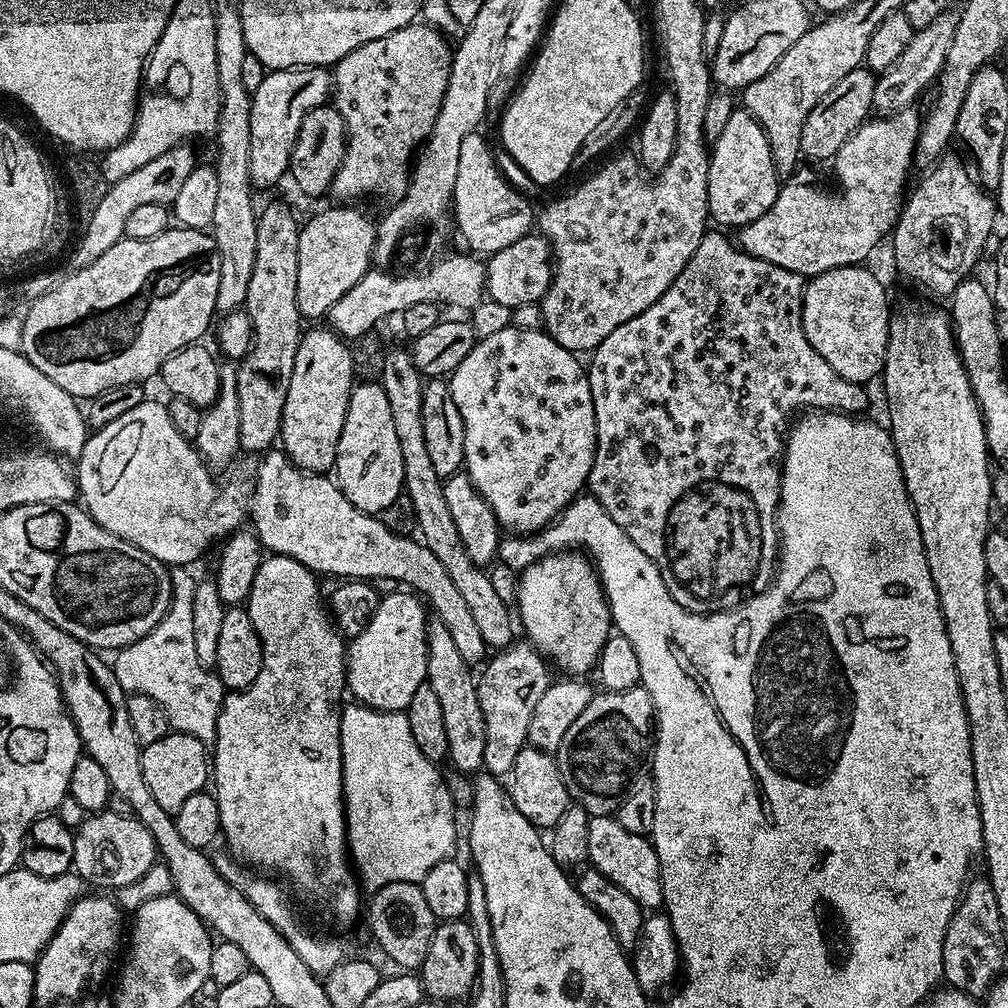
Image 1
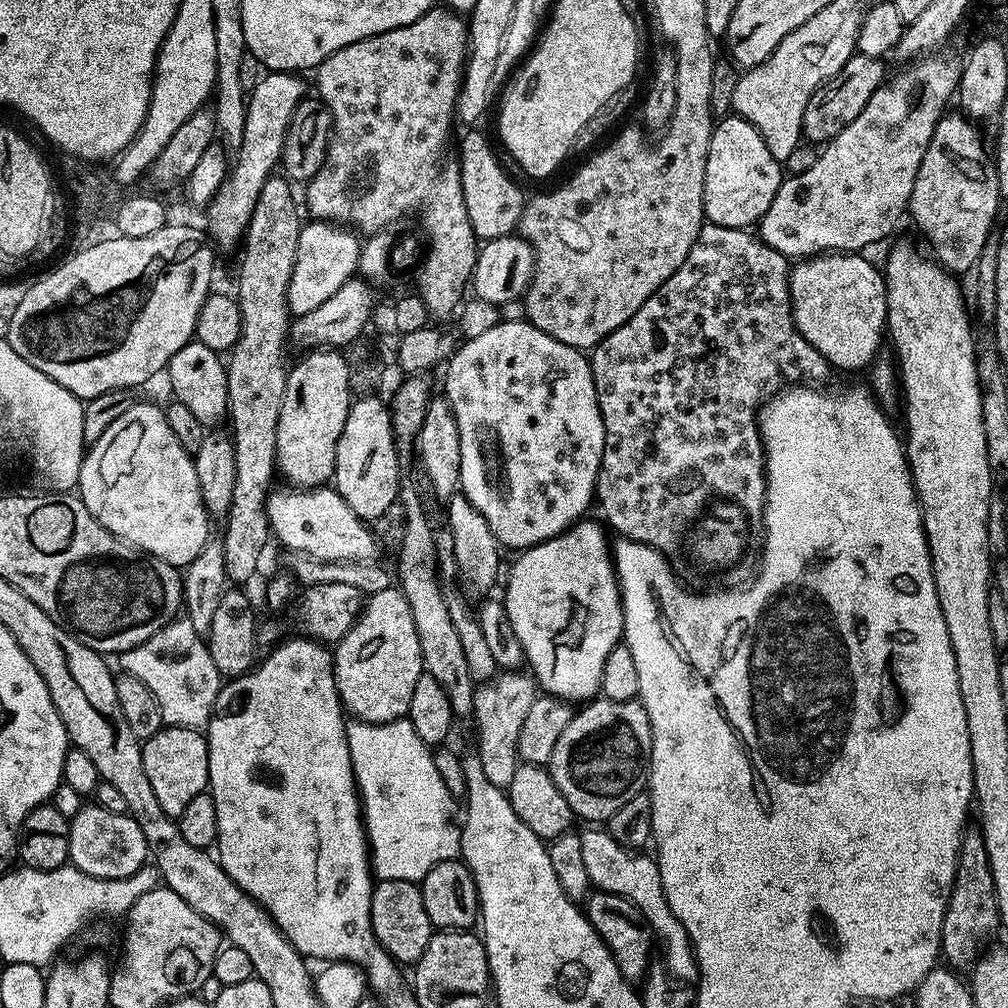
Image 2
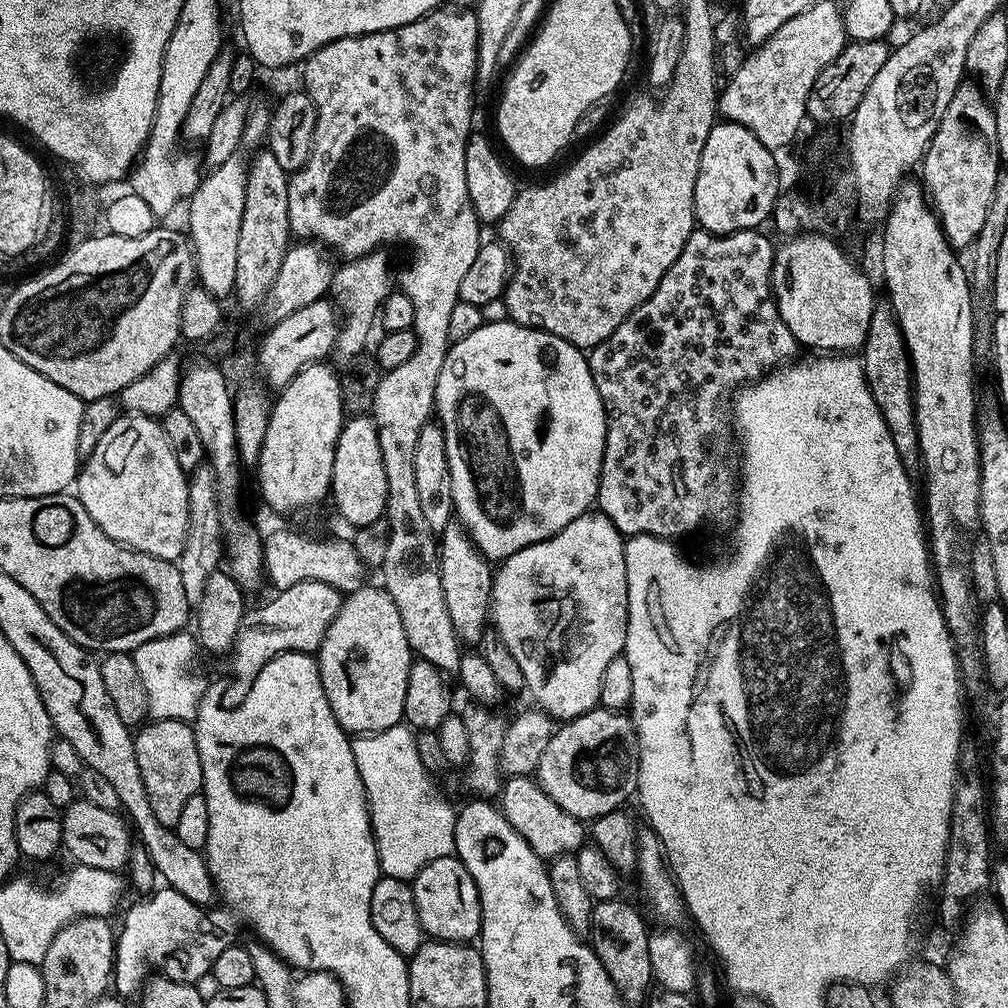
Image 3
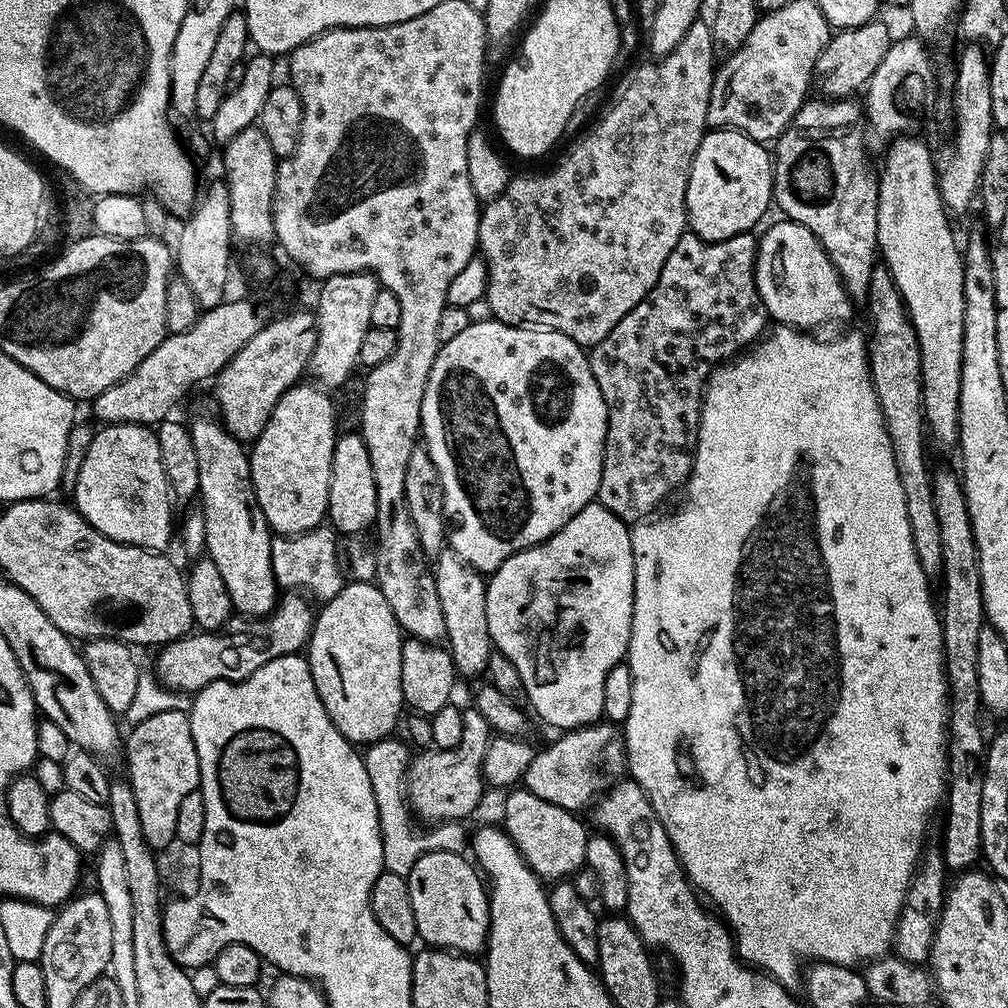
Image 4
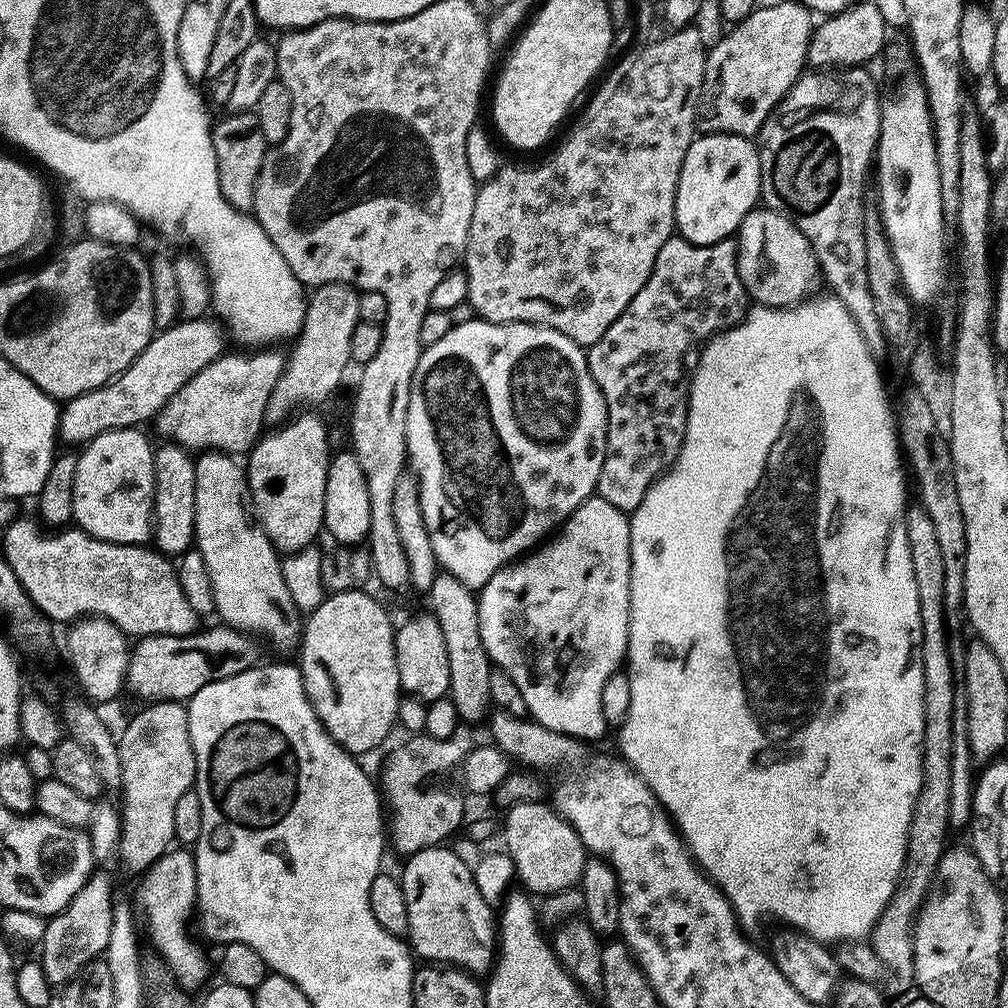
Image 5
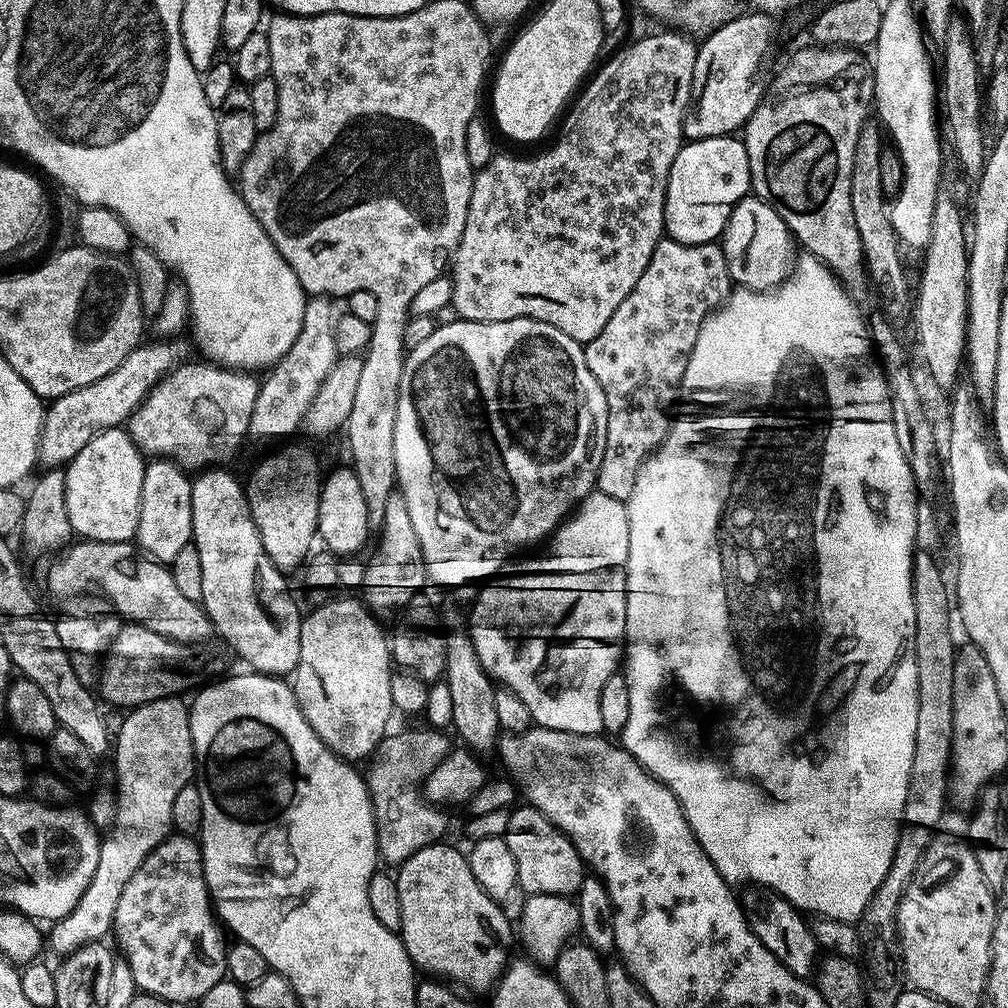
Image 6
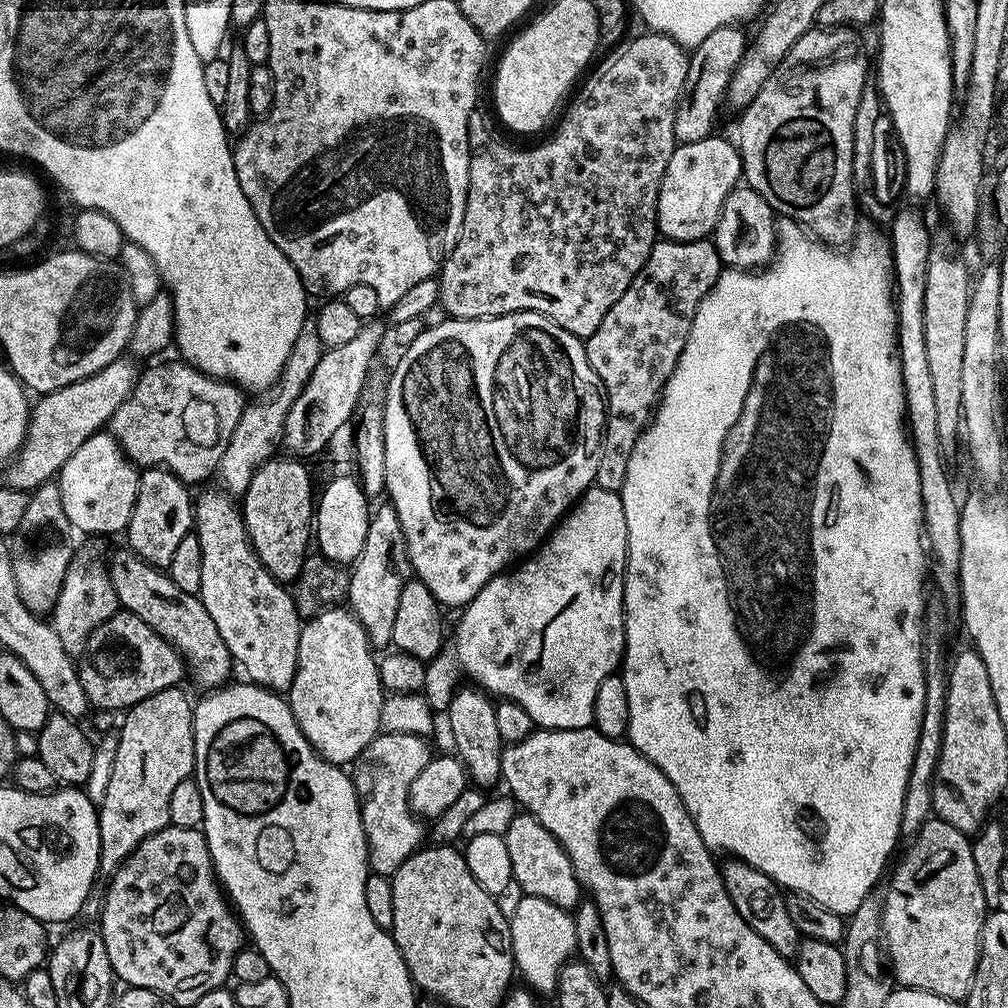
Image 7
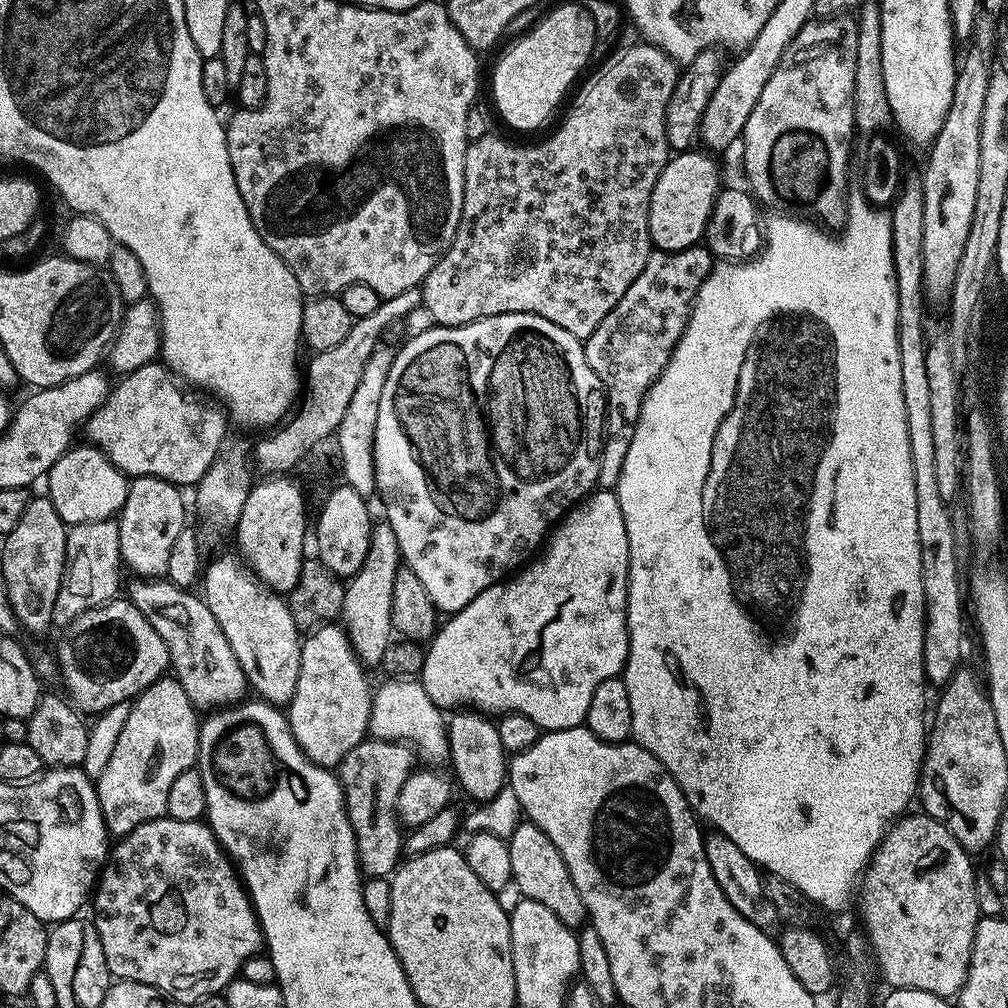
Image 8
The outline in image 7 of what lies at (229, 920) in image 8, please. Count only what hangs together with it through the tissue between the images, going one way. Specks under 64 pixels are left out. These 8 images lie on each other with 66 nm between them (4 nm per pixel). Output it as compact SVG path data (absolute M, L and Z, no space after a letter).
M171 826L158 830L153 836L146 836L144 841L134 849L127 860L111 873L108 893L104 896L104 905L100 908L100 925L98 931L106 946L106 954L110 958L113 977L130 988L145 988L154 990L166 1000L173 1000L178 1006L190 1006L202 998L202 994L210 994L210 990L225 987L226 981L232 976L232 964L236 956L246 944L246 929L229 897L222 891L222 885L217 879L216 867L212 864L212 855L208 849L208 839L200 828L173 828Z

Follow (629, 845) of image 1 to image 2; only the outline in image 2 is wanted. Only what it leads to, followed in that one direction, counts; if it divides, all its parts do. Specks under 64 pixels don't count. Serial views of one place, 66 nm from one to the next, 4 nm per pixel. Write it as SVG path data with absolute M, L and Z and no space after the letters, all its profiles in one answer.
M588 826L585 832L579 833L582 842L582 859L586 865L586 874L590 874L592 888L618 894L634 906L644 916L644 921L652 930L652 935L658 941L658 952L662 957L662 963L673 981L689 986L695 985L700 978L700 971L696 965L696 955L692 952L692 943L686 934L686 926L678 922L678 918L670 910L670 906L664 897L664 887L660 877L660 867L651 855L643 856L645 853L640 850L624 848L600 826Z

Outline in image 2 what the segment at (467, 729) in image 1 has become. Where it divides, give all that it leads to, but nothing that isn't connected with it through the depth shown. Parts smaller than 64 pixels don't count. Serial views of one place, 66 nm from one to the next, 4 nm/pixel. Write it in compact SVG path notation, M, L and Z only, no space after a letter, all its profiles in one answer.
M408 482L401 483L399 503L404 506L404 533L398 545L400 551L400 561L394 567L394 576L398 581L400 593L410 604L410 614L414 614L414 630L418 630L418 646L422 646L422 658L424 659L424 671L427 675L438 678L438 686L446 690L446 698L450 700L453 717L465 718L472 715L472 694L474 691L474 681L470 674L470 669L466 666L466 658L462 654L462 642L458 639L458 630L454 630L454 622L450 622L450 612L444 601L442 583L436 577L436 536L432 533L432 526L424 514L424 508L420 505L420 496L416 493L416 488Z

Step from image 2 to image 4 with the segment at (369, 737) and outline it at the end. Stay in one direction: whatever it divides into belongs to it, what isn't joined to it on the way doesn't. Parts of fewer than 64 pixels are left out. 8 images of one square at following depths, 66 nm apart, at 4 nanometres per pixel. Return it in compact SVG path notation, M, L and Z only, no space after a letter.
M396 739L377 740L376 743L367 745L363 757L366 770L370 774L370 786L374 790L374 798L380 815L380 837L384 843L385 869L407 877L408 871L412 869L414 862L418 862L418 858L422 858L422 854L427 852L463 853L470 836L467 831L464 833L465 825L460 822L438 824L427 830L417 823L406 795L406 773L410 767L410 748L403 739L402 741Z

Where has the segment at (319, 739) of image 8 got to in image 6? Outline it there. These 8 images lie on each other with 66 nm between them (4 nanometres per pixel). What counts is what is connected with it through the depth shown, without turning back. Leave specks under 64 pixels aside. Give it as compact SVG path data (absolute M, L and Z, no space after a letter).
M328 598L300 622L302 630L302 650L298 654L298 666L290 683L294 694L302 701L304 716L310 726L323 738L325 744L337 746L339 755L349 762L363 761L375 752L376 745L389 731L388 719L394 715L391 700L391 680L393 678L392 653L386 632L380 629L377 617L367 604L356 600Z

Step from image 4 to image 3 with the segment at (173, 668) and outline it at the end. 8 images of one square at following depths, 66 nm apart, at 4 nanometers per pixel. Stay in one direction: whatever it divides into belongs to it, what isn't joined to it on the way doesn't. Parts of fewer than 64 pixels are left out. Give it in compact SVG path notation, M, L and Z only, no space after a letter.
M320 581L299 582L289 589L275 593L273 600L265 602L261 608L247 613L244 625L230 653L232 672L243 682L251 682L258 678L262 666L283 652L319 653L322 638L326 638L326 630L330 630L330 622L338 614L344 604L344 596L332 585Z

